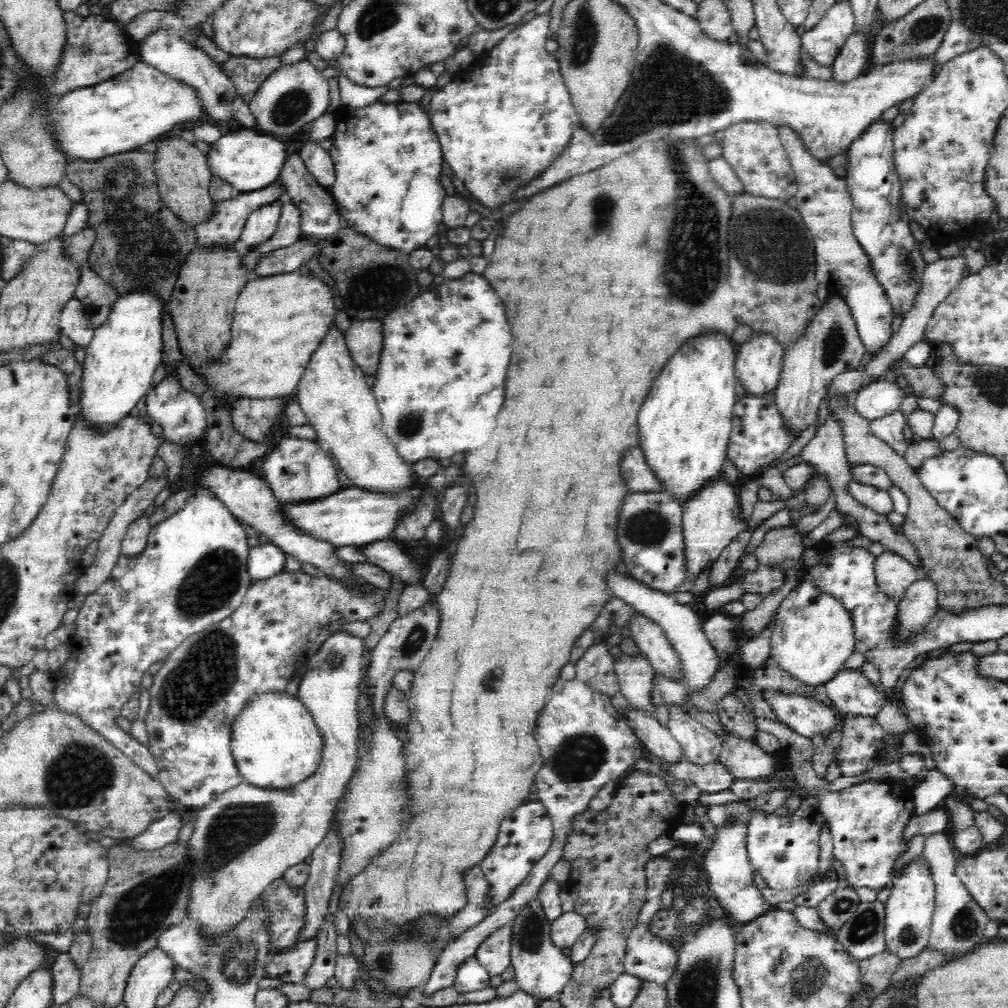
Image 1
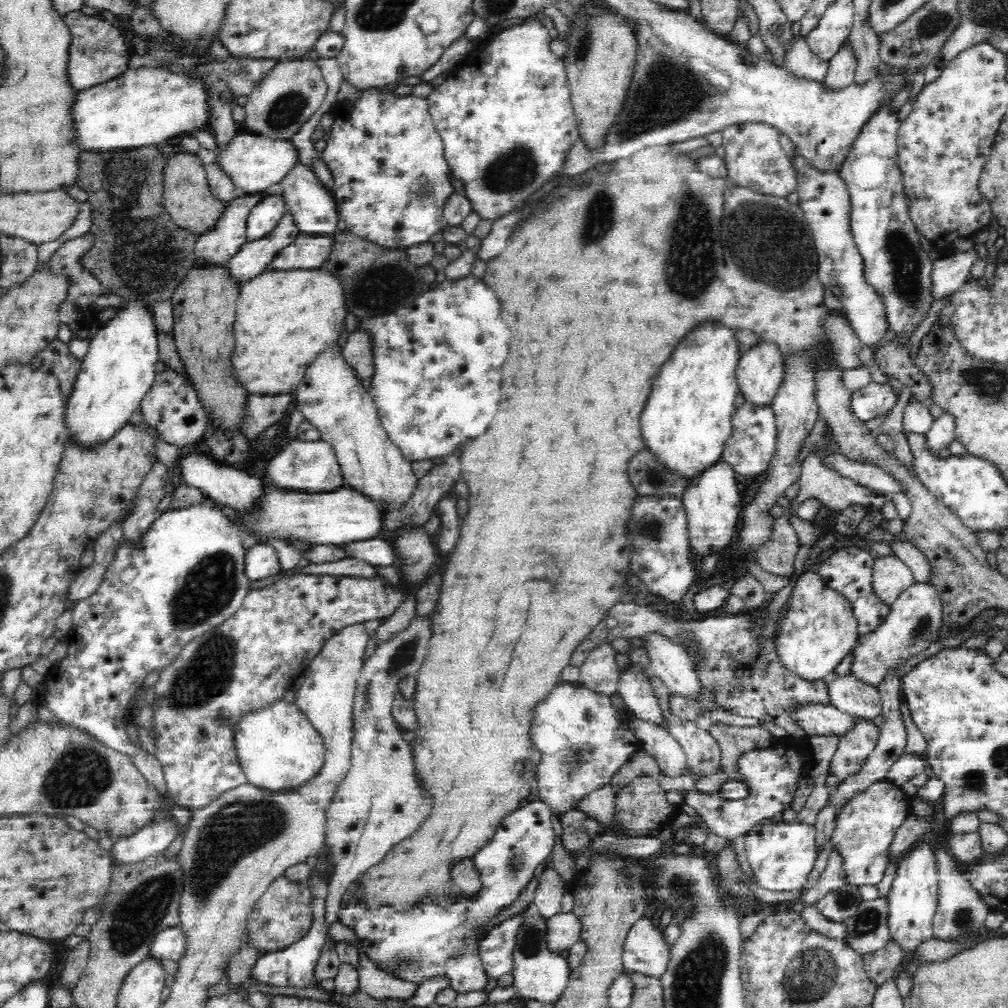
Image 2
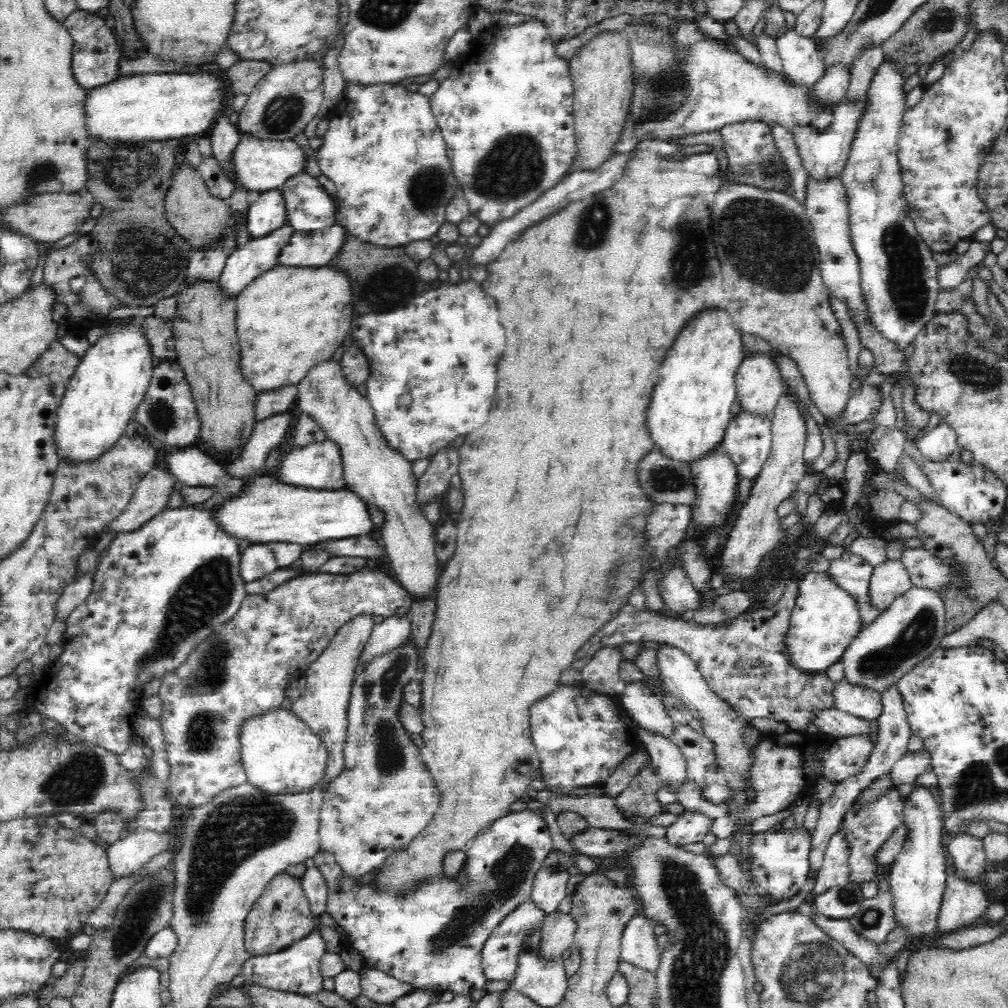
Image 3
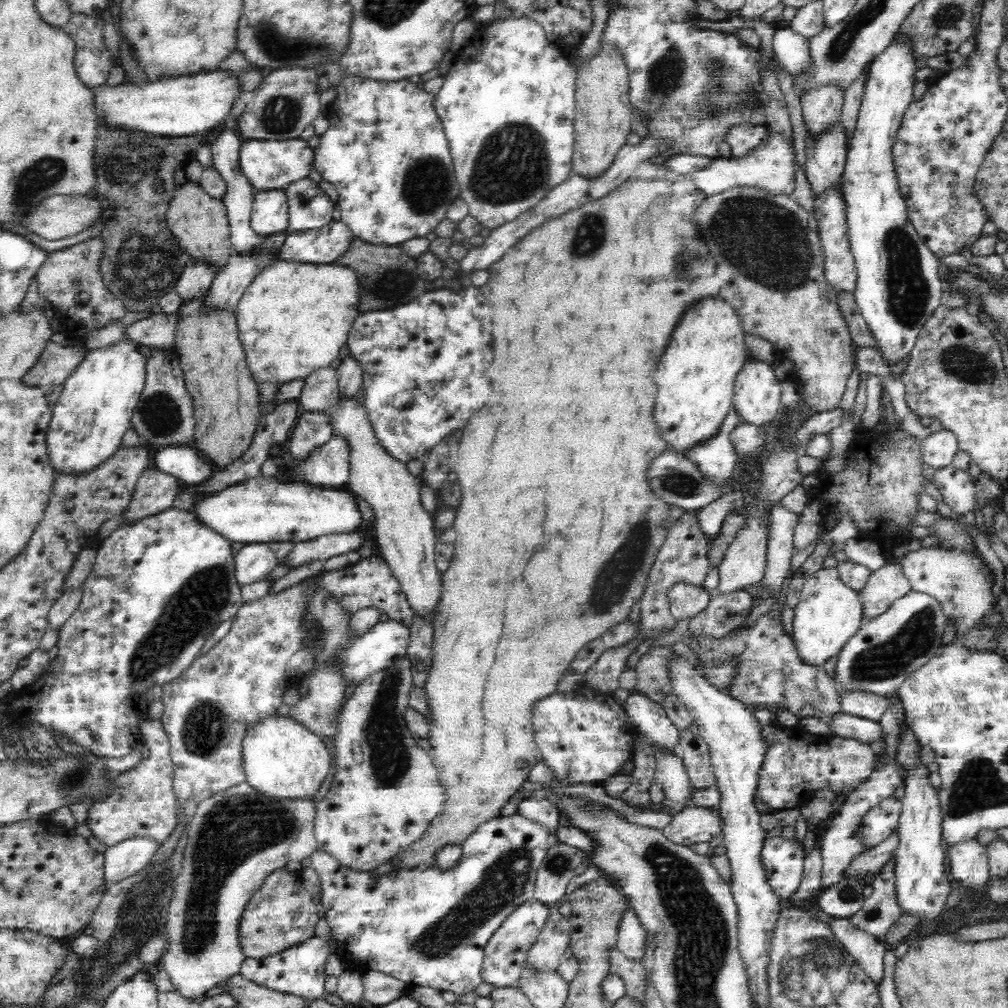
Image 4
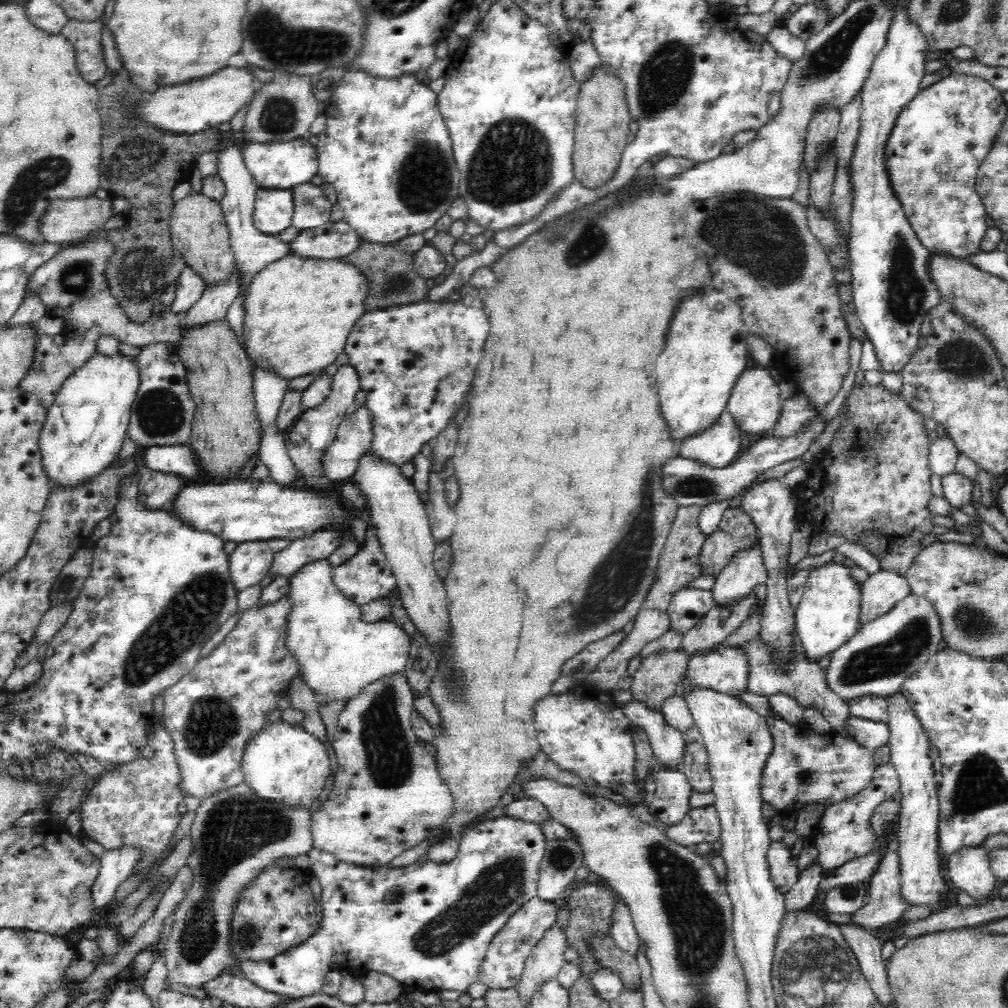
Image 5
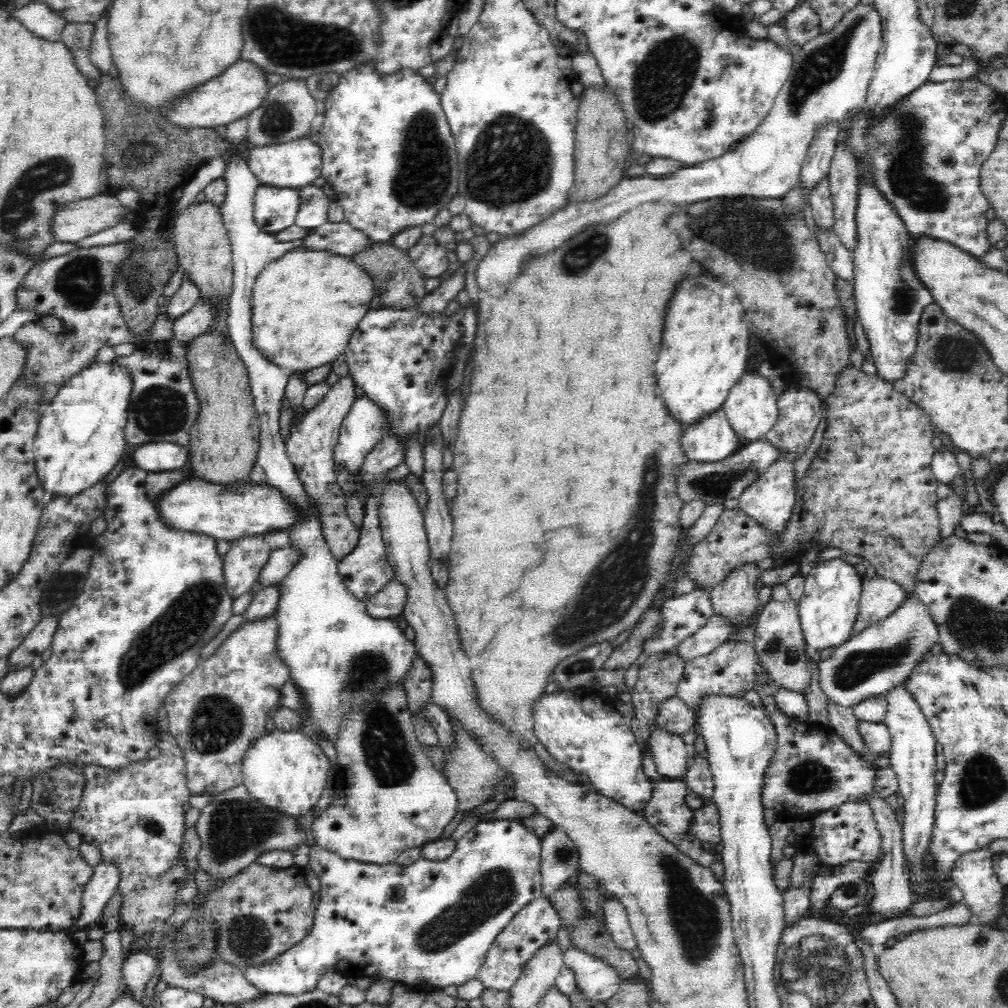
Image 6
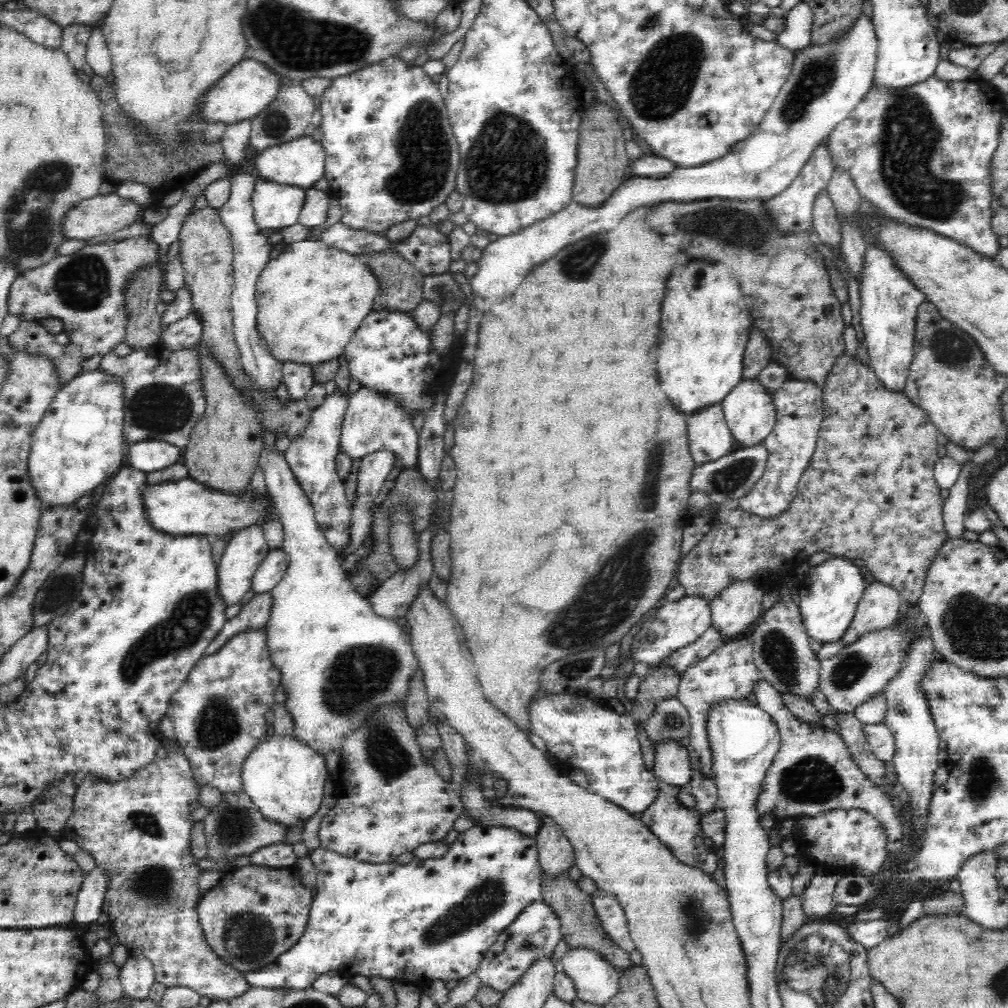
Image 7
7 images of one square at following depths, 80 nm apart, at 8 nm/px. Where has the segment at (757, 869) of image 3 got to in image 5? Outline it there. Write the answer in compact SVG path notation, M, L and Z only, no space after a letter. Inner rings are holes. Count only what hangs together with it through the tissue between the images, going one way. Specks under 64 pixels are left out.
M774 842L770 845L767 860L774 886L782 895L786 894L799 877L797 860L792 860L791 852L783 842Z

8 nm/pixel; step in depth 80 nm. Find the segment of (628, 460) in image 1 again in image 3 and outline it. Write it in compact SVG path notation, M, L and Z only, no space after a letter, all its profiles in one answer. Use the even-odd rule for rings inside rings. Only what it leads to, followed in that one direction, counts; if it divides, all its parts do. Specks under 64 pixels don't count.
M660 450L650 451L638 464L638 480L641 482L644 494L654 498L656 502L680 503L692 506L697 500L696 486L693 484L690 463L675 462L669 460L667 456L661 454Z

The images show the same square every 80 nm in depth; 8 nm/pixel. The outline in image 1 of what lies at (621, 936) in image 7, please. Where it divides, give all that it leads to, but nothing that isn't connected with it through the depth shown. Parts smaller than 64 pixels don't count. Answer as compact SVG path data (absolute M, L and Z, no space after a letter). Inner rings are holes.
M638 923L627 937L625 972L641 980L666 985L676 969L676 949L654 937L650 926Z

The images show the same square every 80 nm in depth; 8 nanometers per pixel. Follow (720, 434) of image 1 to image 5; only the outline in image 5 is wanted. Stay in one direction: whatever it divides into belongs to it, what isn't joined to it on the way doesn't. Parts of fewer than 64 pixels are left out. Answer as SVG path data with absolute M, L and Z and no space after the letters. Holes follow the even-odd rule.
M704 292L704 296L692 296L692 300L684 300L684 304L680 304L680 312L676 312L672 328L668 328L666 348L660 354L660 360L656 360L654 370L656 388L660 394L660 412L676 442L704 432L704 428L709 428L712 422L716 422L720 412L726 409L732 387L748 366L749 336L742 321L742 309L725 292Z

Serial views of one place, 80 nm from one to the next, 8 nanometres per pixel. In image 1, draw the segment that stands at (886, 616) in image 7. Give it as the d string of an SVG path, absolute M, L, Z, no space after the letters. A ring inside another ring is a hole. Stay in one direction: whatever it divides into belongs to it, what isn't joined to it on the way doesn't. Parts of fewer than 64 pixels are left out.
M886 549L884 553L875 558L874 572L880 591L888 595L890 599L897 601L904 591L919 579L916 568L890 549Z

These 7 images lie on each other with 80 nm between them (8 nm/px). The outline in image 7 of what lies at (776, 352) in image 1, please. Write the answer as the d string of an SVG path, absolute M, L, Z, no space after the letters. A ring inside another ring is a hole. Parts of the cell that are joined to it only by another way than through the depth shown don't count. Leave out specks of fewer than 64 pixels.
M741 380L721 400L725 421L731 430L733 441L741 448L752 448L763 444L771 435L776 422L776 411L772 397L766 393L766 388L757 380Z

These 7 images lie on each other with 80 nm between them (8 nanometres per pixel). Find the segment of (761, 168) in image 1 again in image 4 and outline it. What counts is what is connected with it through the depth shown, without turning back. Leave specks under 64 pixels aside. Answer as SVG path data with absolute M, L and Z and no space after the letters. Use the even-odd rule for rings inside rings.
M730 125L725 134L725 141L732 149L731 156L742 158L748 151L762 146L766 142L767 127L765 125Z

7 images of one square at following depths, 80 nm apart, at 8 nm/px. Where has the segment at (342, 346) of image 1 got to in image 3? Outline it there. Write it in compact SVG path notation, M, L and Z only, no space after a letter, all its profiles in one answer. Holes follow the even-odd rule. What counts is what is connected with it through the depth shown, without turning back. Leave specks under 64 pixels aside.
M332 359L317 364L308 375L297 384L296 404L298 410L308 414L319 427L326 432L326 439L336 443L343 463L343 479L348 490L355 492L367 504L380 509L384 515L384 524L380 528L380 544L384 548L386 570L410 596L413 601L421 601L431 597L438 584L438 559L436 559L434 526L423 513L422 506L417 503L417 478L412 472L412 463L396 449L392 449L384 439L383 432L374 420L374 411L360 388L350 387L338 362Z

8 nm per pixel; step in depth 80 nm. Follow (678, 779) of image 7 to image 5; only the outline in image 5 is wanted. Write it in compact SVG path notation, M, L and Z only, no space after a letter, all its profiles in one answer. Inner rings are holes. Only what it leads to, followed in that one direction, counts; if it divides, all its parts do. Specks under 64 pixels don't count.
M632 699L620 705L620 709L633 726L643 728L648 735L658 766L662 769L676 769L685 751L683 733L664 723L660 710L652 711L640 701Z

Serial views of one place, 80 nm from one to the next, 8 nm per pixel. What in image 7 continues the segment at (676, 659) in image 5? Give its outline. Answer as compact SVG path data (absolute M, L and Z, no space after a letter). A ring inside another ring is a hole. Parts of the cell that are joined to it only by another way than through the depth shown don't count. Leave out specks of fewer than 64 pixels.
M664 663L652 667L650 676L641 681L637 697L633 702L630 715L635 722L644 725L644 720L654 712L657 702L676 697L680 679L676 671L668 669Z

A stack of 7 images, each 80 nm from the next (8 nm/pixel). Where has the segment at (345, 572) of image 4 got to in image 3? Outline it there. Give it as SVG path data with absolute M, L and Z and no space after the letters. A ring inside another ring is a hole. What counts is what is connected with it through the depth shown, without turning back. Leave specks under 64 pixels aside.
M385 565L376 568L362 566L359 571L344 575L340 574L338 577L328 573L315 575L302 575L294 578L294 580L290 579L266 594L247 595L242 601L238 612L223 626L222 632L213 633L206 637L197 647L193 648L184 664L181 664L175 671L166 673L164 678L161 678L162 685L157 694L162 700L163 709L159 721L161 730L164 731L165 750L167 750L167 762L169 763L169 795L177 807L196 809L201 804L210 803L212 798L220 795L220 792L228 791L228 788L235 788L247 782L247 774L241 763L241 724L244 724L244 721L250 717L278 708L285 698L284 694L286 694L286 688L288 688L290 680L305 674L310 665L324 652L324 649L336 636L337 630L344 626L348 620L358 616L358 614L373 614L373 616L384 616L385 618L396 615L408 616L410 614L411 604L413 603L412 597L389 575Z

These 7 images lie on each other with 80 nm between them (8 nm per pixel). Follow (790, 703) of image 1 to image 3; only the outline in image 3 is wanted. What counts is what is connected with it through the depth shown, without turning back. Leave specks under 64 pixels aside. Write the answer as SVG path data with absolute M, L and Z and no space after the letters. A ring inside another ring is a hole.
M836 706L816 713L811 722L821 730L820 735L833 739L868 736L875 729L875 723L842 712Z

